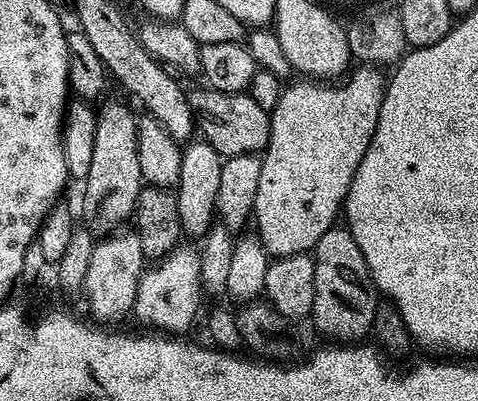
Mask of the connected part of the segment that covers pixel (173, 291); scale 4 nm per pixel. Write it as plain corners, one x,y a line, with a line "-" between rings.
186,243
175,246
171,252
158,258
152,267
144,268
143,277
137,287
137,299
133,317
140,321
140,326
150,327
155,331
162,331
168,335
186,334
186,329
195,321
199,313
199,297
201,288
200,250

